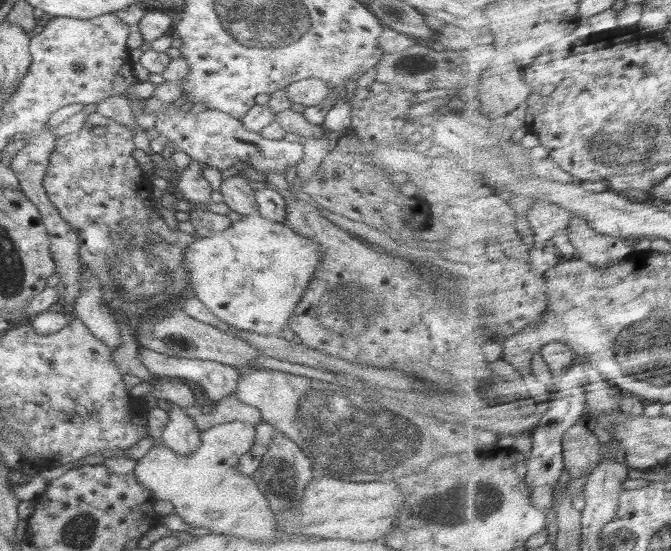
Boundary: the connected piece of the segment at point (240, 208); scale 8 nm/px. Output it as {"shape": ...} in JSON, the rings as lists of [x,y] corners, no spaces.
{"shape":[[[242,173],[222,180],[220,192],[224,197],[223,203],[228,206],[230,211],[236,212],[242,217],[258,214],[255,191]]]}

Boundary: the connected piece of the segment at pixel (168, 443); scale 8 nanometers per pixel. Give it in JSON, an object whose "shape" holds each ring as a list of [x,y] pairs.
{"shape":[[[177,405],[169,414],[164,432],[163,445],[180,456],[189,456],[201,443],[201,431],[195,425],[195,419],[188,416]]]}

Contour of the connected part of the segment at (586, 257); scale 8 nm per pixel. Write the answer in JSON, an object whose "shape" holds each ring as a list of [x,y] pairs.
{"shape":[[[572,214],[574,217],[565,232],[569,235],[570,244],[576,249],[577,258],[605,270],[618,265],[634,252],[629,240],[598,234],[584,217]]]}

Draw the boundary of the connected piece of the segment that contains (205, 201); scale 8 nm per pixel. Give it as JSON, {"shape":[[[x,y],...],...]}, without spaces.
{"shape":[[[190,159],[185,169],[179,170],[180,176],[175,180],[176,189],[188,203],[202,204],[202,208],[208,206],[211,200],[213,188],[202,175],[205,166],[197,160]]]}

